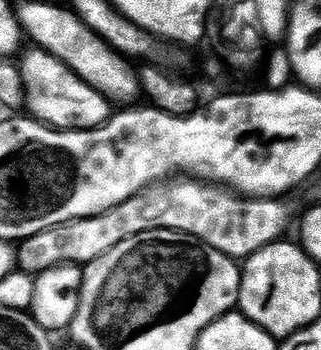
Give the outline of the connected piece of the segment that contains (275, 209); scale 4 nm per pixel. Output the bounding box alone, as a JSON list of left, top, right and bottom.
[18,178,288,274]

